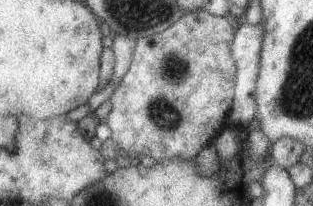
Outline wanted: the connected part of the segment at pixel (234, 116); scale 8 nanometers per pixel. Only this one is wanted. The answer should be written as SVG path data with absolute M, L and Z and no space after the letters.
M264 18L255 25L244 23L235 33L232 58L237 66L235 95L229 112L228 126L248 126L257 111L255 90L260 70L260 54L265 37Z

